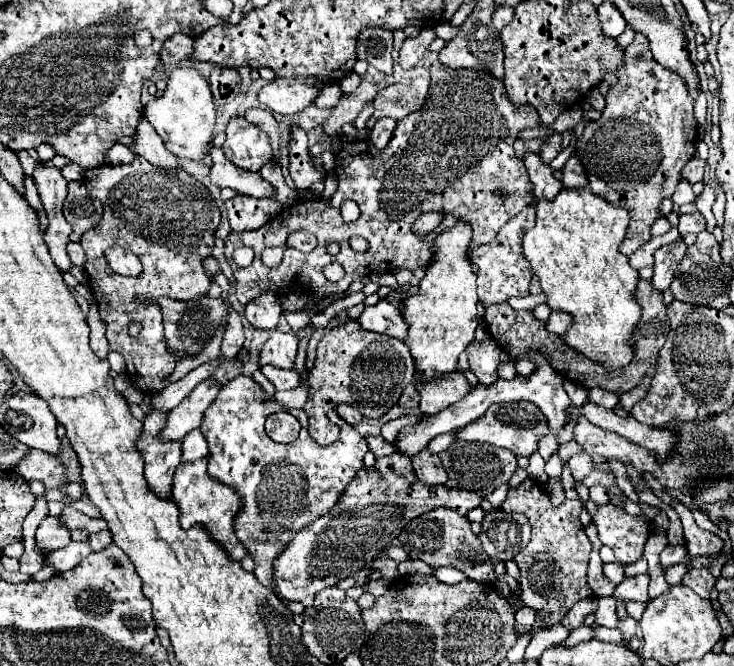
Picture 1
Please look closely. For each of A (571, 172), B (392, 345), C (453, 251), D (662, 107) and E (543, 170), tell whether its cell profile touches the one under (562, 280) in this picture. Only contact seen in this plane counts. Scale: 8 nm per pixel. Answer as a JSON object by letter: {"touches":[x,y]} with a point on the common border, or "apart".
{"A":{"touches":[575,187]},"B":"apart","C":"apart","D":{"touches":[618,207]},"E":{"touches":[549,200]}}

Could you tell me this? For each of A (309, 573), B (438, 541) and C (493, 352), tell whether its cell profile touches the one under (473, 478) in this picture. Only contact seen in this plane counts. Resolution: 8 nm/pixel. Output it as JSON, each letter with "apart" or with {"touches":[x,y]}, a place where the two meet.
{"A":{"touches":[471,491]},"B":"apart","C":"apart"}

